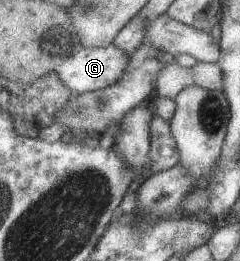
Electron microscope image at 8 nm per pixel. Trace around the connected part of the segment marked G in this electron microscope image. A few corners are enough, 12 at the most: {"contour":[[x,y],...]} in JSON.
{"contour":[[112,43],[84,47],[55,71],[75,93],[126,74],[130,54]]}

